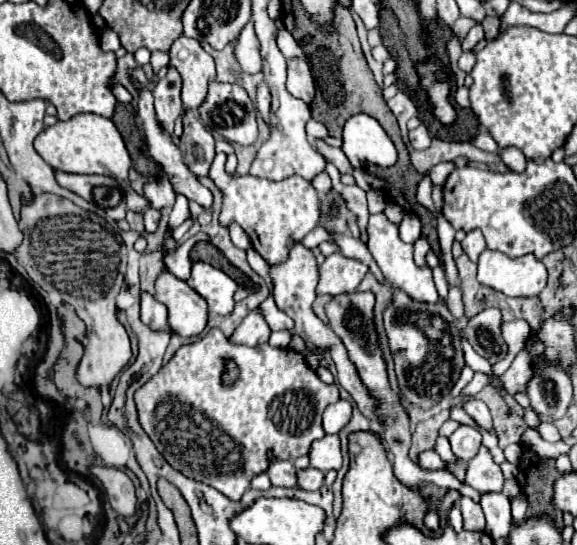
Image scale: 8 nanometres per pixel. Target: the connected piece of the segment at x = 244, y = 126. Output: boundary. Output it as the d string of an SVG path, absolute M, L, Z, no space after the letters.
M220 81L208 83L208 95L206 95L204 103L198 107L198 115L210 131L218 133L220 137L224 137L228 141L234 141L234 143L240 143L240 145L250 145L258 137L254 105L240 85L220 83Z

